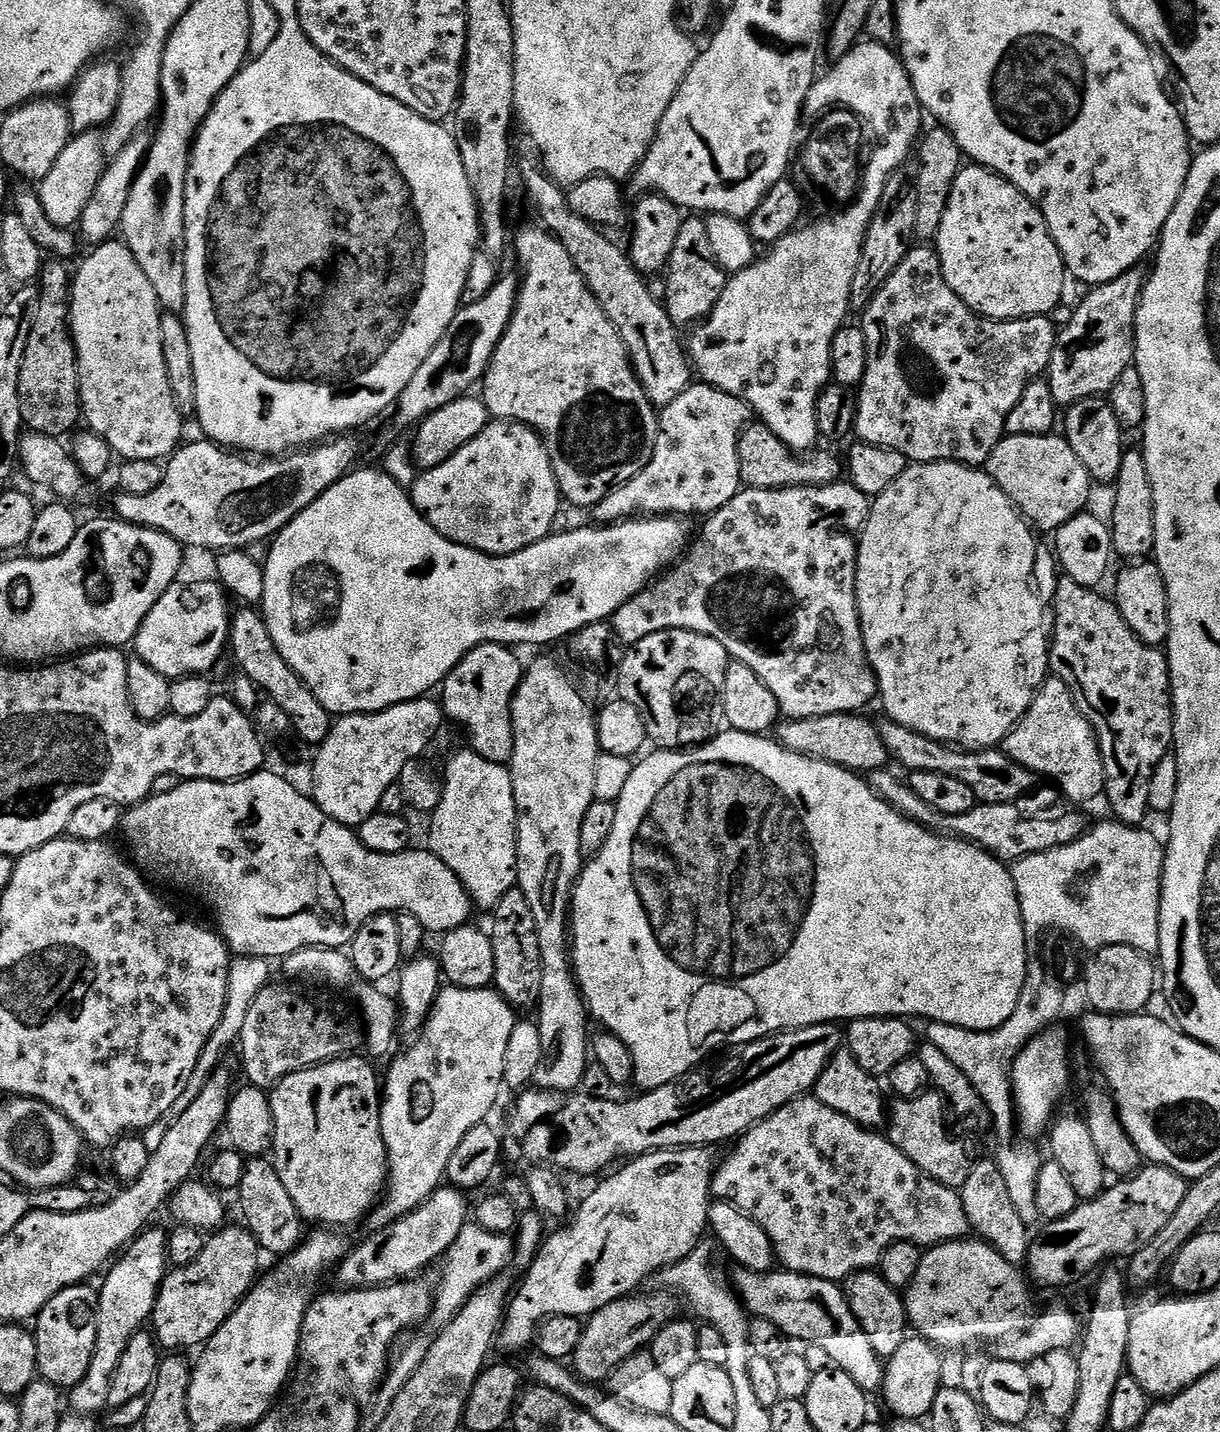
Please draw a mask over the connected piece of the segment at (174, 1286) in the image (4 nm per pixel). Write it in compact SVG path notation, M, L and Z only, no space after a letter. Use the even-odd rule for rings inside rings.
M224 1226L215 1234L209 1235L202 1254L198 1254L195 1262L183 1265L179 1270L176 1270L176 1273L173 1271L163 1283L155 1311L161 1314L161 1312L172 1312L177 1308L180 1313L176 1316L176 1324L160 1324L154 1328L159 1347L161 1349L192 1348L195 1344L207 1345L216 1335L218 1329L232 1318L237 1304L252 1291L257 1283L258 1277L261 1275L260 1254L262 1255L260 1241L247 1227L230 1228L230 1226Z

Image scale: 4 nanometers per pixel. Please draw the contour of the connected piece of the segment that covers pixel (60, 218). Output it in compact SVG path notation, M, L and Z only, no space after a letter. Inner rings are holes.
M89 130L72 138L54 168L50 170L50 174L46 174L44 180L39 181L38 195L42 210L46 210L46 218L50 218L56 228L75 229L95 196L95 188L106 169L104 148L96 134L95 131Z

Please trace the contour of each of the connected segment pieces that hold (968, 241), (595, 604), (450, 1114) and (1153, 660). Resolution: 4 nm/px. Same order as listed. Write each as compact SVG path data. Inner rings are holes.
M961 167L939 230L938 255L943 275L954 291L970 305L973 312L989 316L992 320L1026 320L1029 316L1047 316L1055 313L1064 296L1064 256L1039 204L991 168Z
M353 471L343 480L339 480L333 488L323 492L301 516L295 516L279 532L278 538L271 541L273 544L268 552L268 560L263 561L264 624L270 630L272 641L285 662L308 683L308 689L320 699L322 706L326 706L326 710L333 714L382 712L396 704L417 700L431 693L430 690L435 684L443 685L460 661L485 642L516 646L516 643L552 644L555 640L567 641L586 626L599 624L615 616L623 604L649 587L654 578L659 577L665 569L675 565L690 544L688 528L684 525L687 523L683 519L628 518L623 522L612 522L604 526L608 528L576 528L573 532L557 531L521 552L509 556L487 556L484 552L447 540L441 532L434 530L434 526L430 526L427 518L416 509L411 495L385 471L360 471Z
M445 987L427 1017L428 1025L425 1026L420 1041L405 1056L397 1055L391 1061L392 1069L389 1070L388 1080L386 1076L386 1083L382 1088L380 1121L384 1131L384 1141L388 1146L388 1160L389 1162L396 1160L396 1196L400 1196L400 1200L408 1200L408 1196L412 1196L412 1200L427 1203L436 1189L445 1183L450 1162L468 1131L474 1126L485 1123L489 1119L488 1111L496 1106L499 1100L511 1095L512 1089L506 1079L507 1068L500 1068L502 1054L500 1050L496 1052L496 1046L492 1050L488 1046L490 1034L494 1040L496 1024L492 1024L493 1032L484 1028L490 1018L486 1010L504 1008L507 1004L509 1004L508 1000L491 987ZM498 1070L500 1070L500 1084L496 1084L496 1094L492 1094L492 1074L498 1074Z
M1064 578L1062 582L1058 584L1058 587L1054 592L1054 630L1088 630L1088 632L1054 632L1054 656L1061 660L1066 667L1072 671L1072 676L1076 679L1076 684L1080 687L1079 695L1084 695L1083 703L1087 705L1089 709L1093 708L1098 715L1104 719L1106 727L1112 731L1112 748L1116 751L1116 764L1124 771L1124 776L1128 780L1133 780L1136 784L1147 785L1151 781L1155 771L1159 768L1160 763L1169 755L1168 747L1172 744L1172 672L1168 669L1168 660L1159 652L1159 647L1153 646L1151 643L1145 642L1138 637L1136 632L1128 624L1124 613L1121 609L1111 604L1107 595L1101 594L1100 597L1094 598L1094 592L1091 592L1088 588L1082 588L1079 584L1072 583L1071 580Z

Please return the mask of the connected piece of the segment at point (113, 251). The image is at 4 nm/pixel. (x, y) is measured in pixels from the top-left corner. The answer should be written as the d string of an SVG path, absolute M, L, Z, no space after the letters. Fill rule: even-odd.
M101 243L95 249L97 252L77 272L75 270L71 281L70 331L76 342L80 366L80 402L88 406L92 392L96 395L100 413L93 418L91 427L108 441L117 457L124 460L163 461L171 457L185 439L184 420L180 417L180 408L172 393L168 360L164 357L165 317L150 278L146 278L127 243L112 243Z

